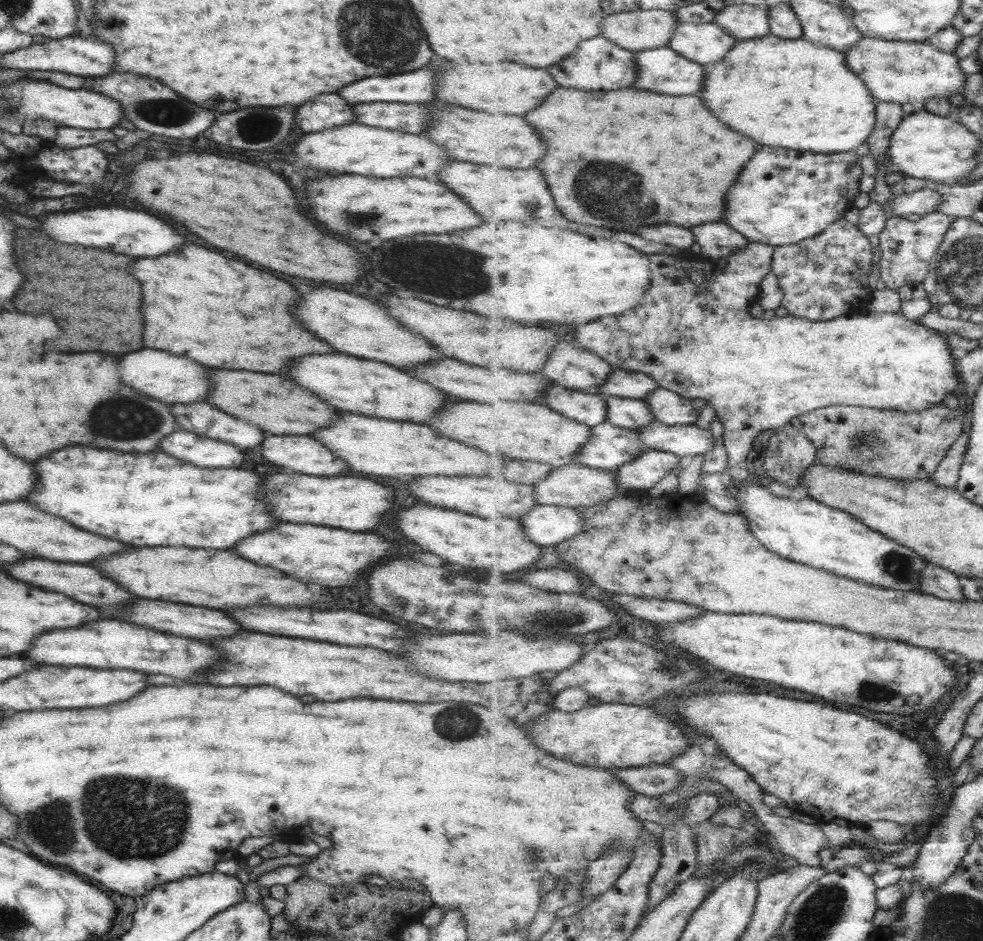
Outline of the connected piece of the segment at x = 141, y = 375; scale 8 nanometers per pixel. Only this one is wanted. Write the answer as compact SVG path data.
M137 350L137 352L129 352L119 360L119 380L133 388L135 392L141 392L149 398L161 400L161 402L171 402L171 404L189 404L195 402L197 396L205 396L207 394L207 378L205 378L205 370L201 364L187 360L187 358L179 358L179 356L169 356L167 352L159 352L159 350Z

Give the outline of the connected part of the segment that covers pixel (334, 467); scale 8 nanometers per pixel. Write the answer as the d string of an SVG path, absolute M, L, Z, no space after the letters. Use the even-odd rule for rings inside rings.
M267 436L259 444L259 456L263 456L267 462L271 462L275 466L291 468L293 472L307 474L307 476L337 476L347 468L325 446L321 446L319 442L315 442L309 436Z

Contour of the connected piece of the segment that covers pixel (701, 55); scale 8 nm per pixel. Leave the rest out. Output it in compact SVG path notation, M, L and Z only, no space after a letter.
M715 22L681 23L668 44L681 56L705 66L721 62L739 39Z

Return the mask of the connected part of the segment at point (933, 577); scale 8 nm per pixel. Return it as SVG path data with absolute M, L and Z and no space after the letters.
M929 563L925 572L921 572L920 593L931 594L943 600L965 602L963 588L959 584L959 576L941 566Z

